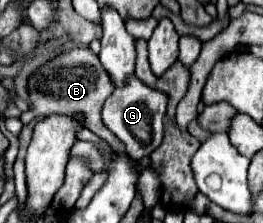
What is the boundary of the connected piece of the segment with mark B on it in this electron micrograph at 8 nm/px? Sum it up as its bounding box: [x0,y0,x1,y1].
[20,49,126,155]

